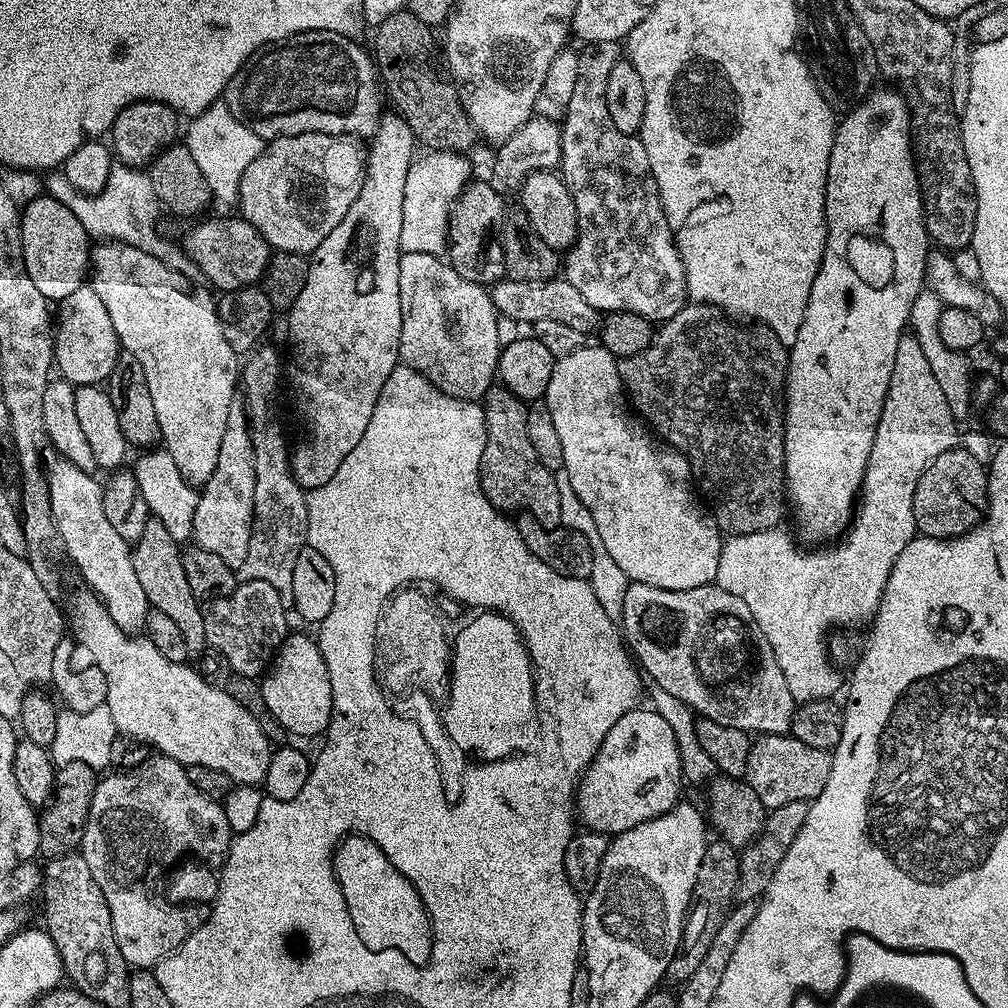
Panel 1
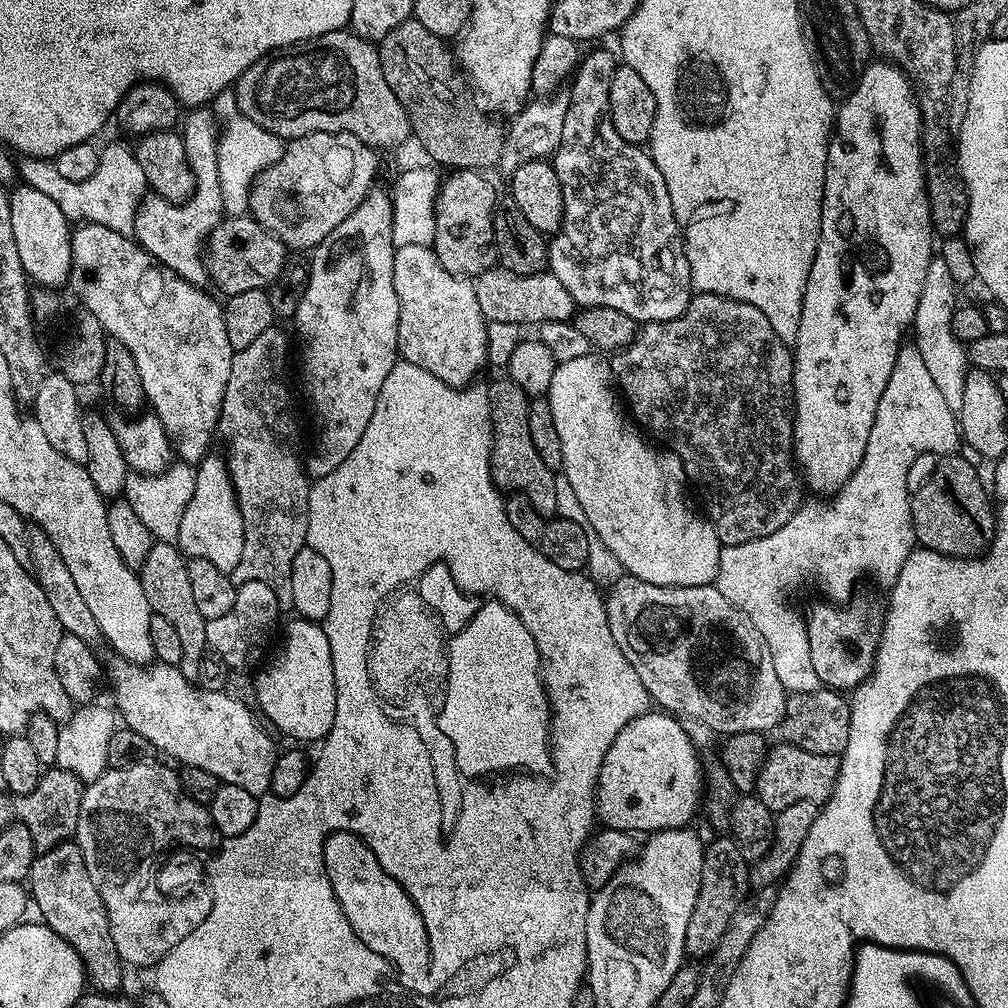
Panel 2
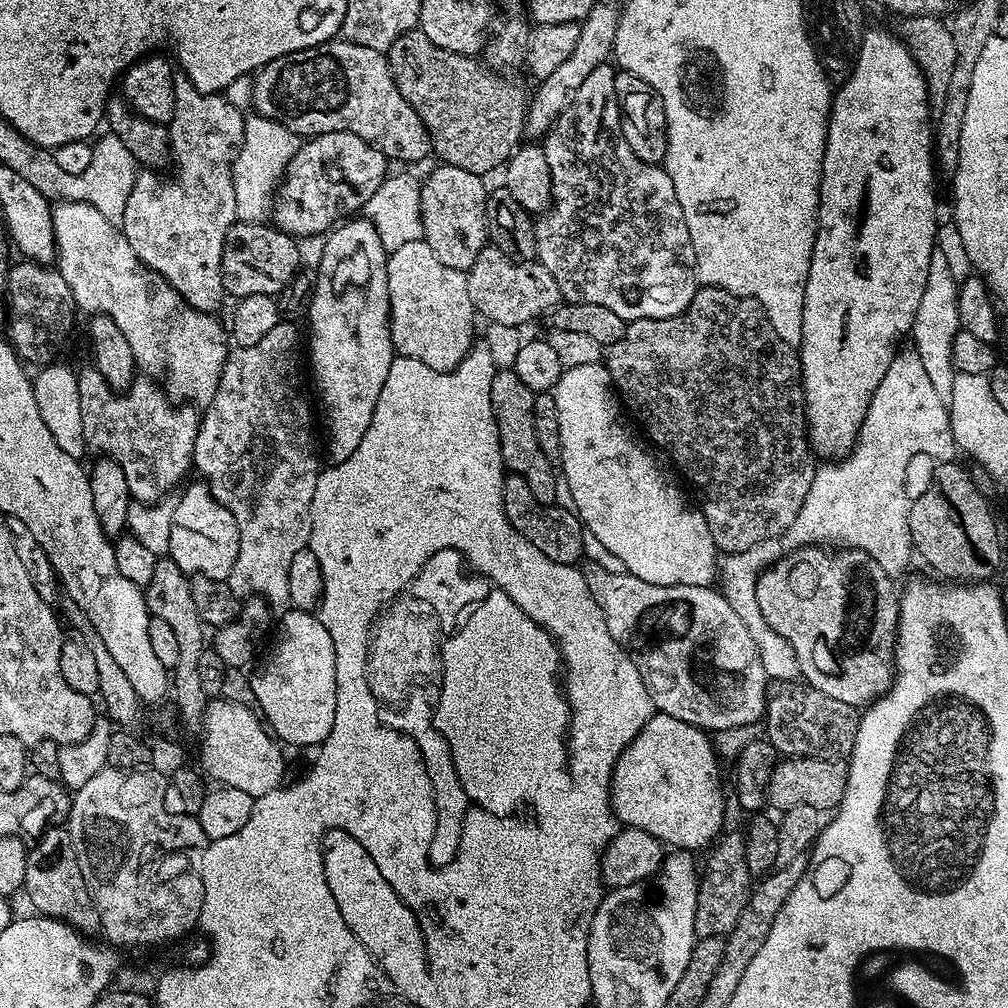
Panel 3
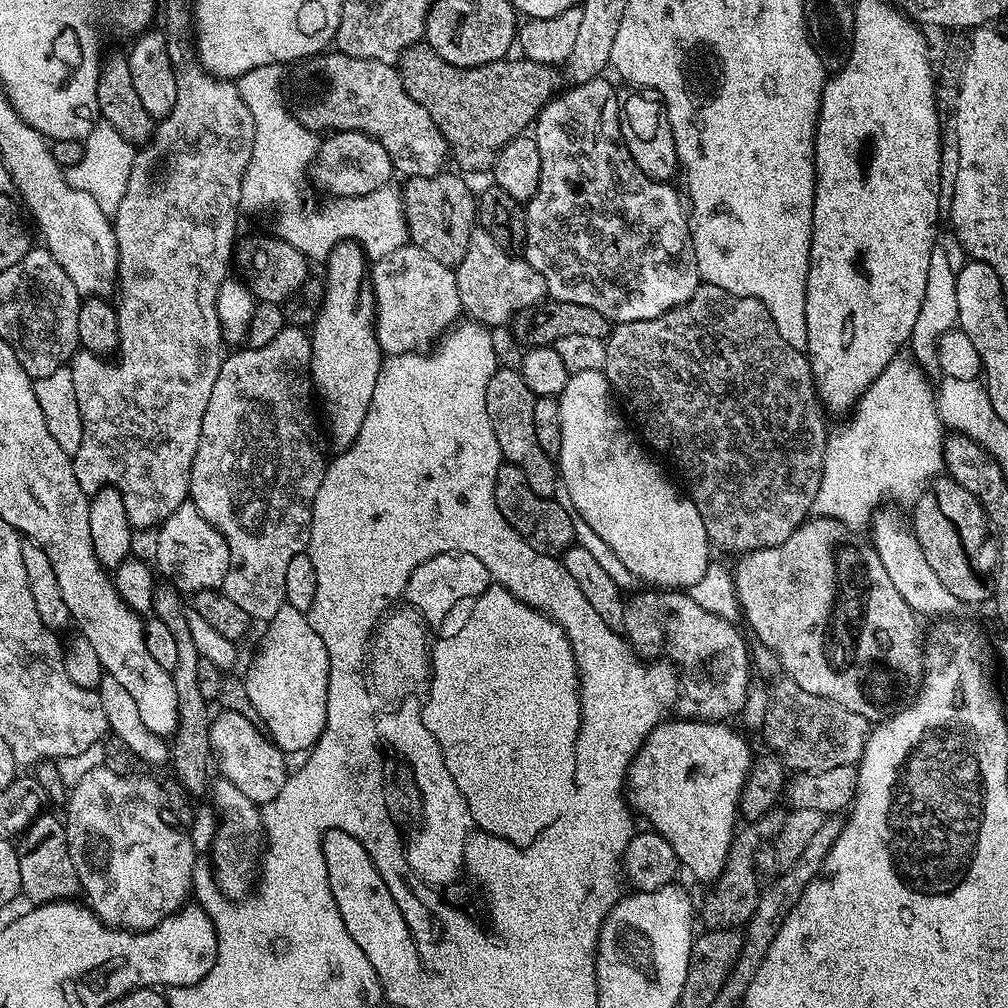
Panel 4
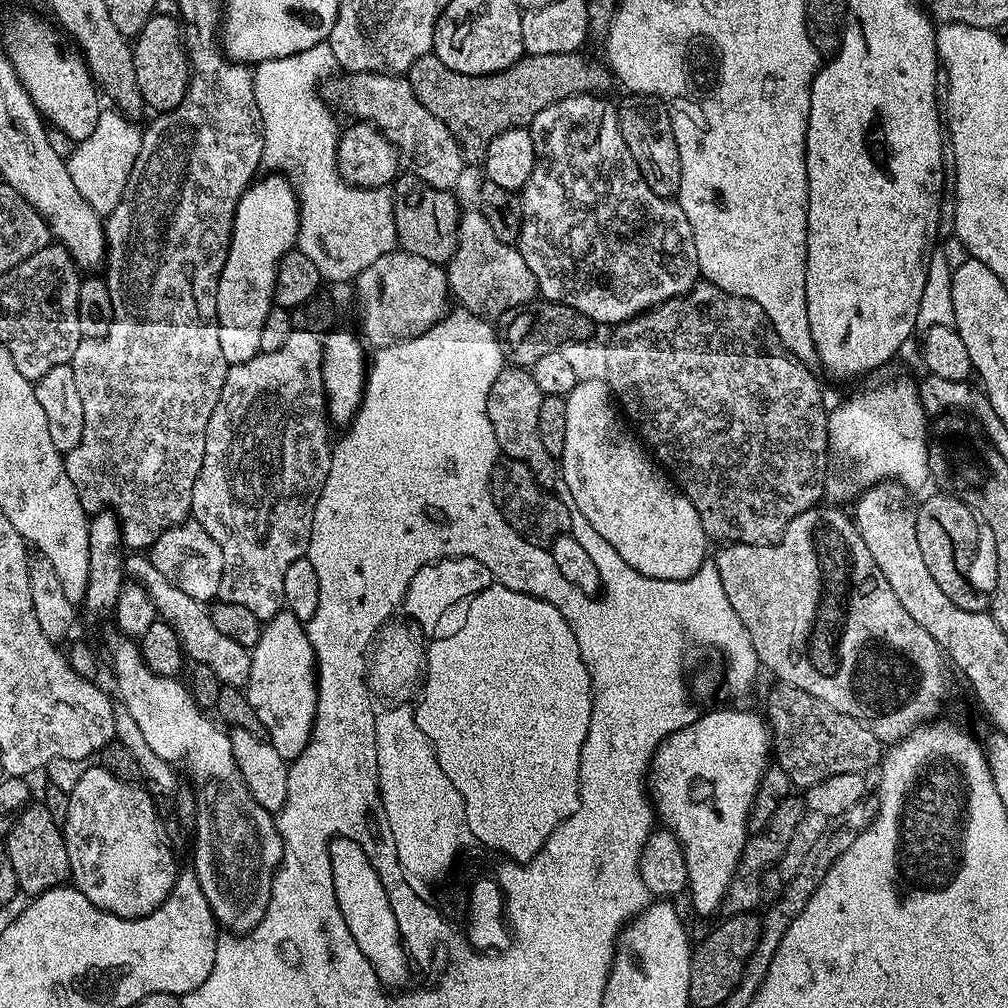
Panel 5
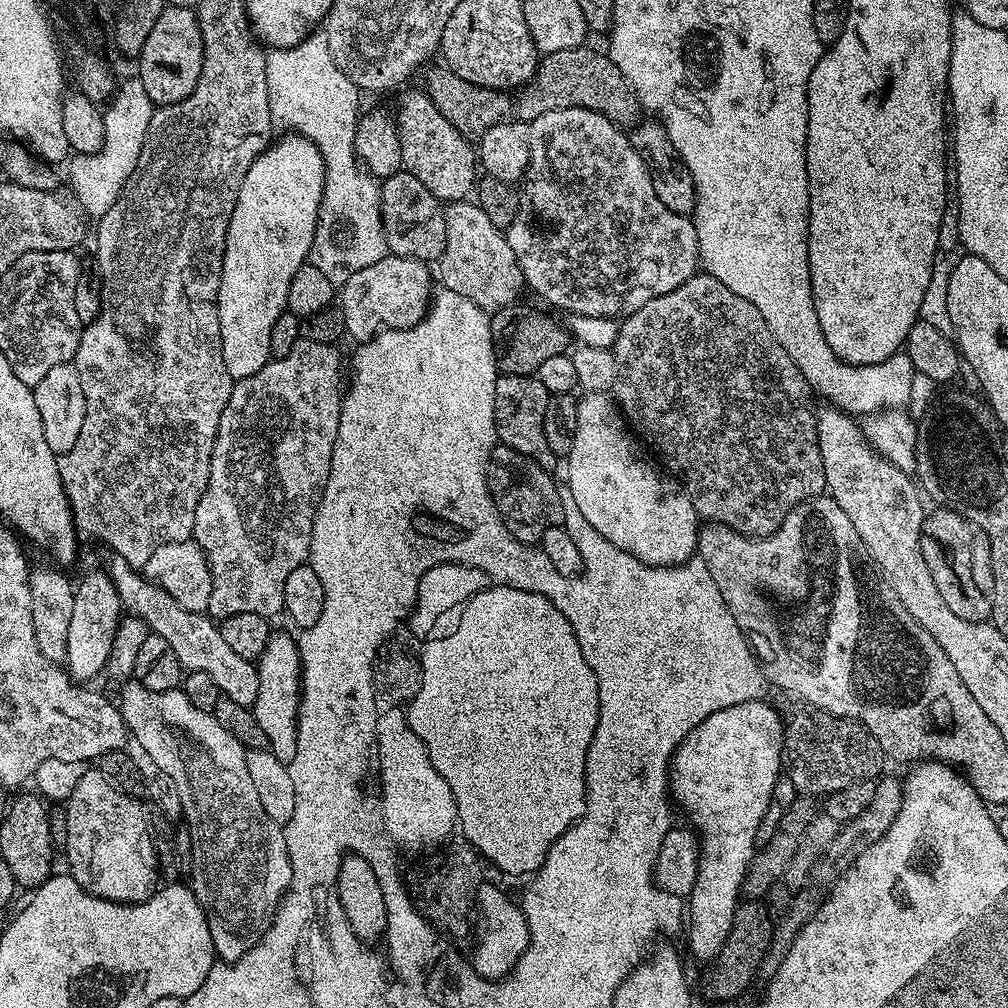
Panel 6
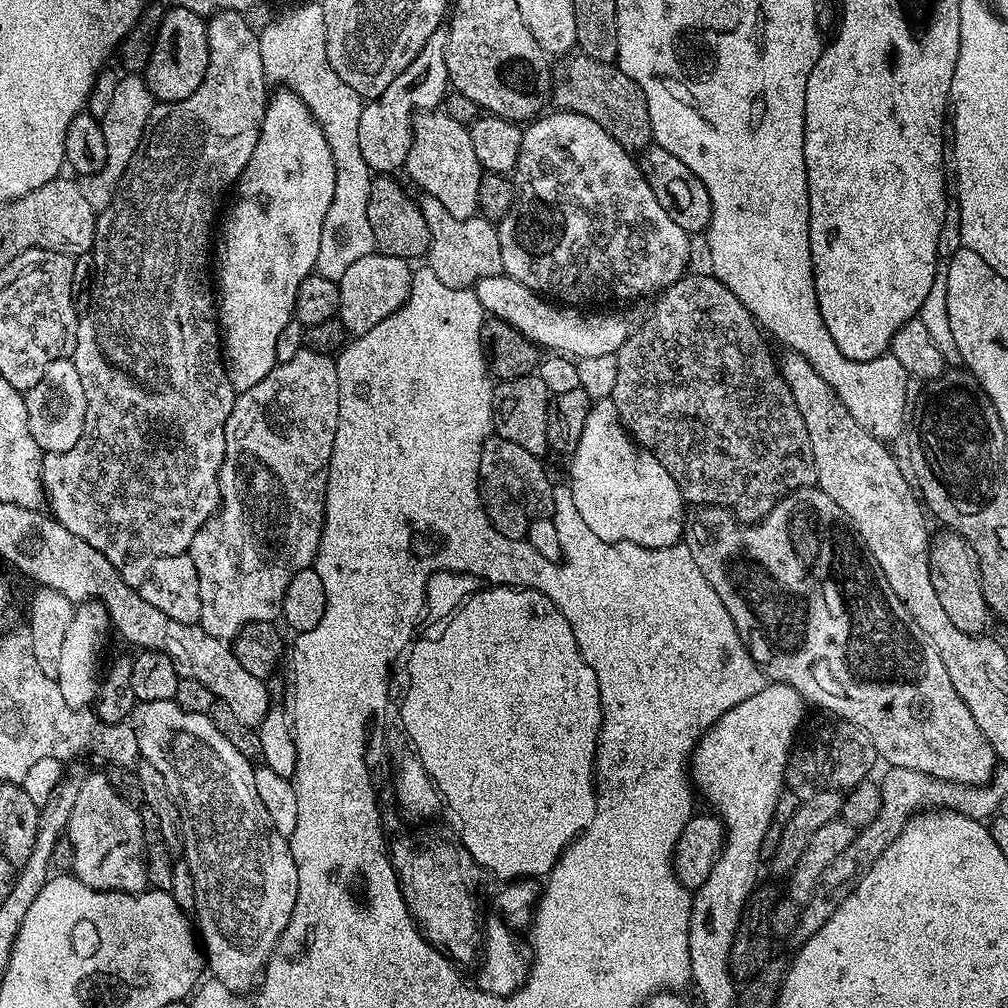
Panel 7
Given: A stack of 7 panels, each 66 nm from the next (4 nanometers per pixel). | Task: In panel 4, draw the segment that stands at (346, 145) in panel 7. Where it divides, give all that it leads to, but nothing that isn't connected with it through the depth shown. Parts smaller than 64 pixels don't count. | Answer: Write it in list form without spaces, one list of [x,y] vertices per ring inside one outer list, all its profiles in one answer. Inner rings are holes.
[[[244,88],[241,92],[250,114],[254,114],[256,129],[254,130],[254,150],[250,154],[250,162],[246,166],[246,174],[242,178],[242,194],[240,206],[245,213],[264,212],[277,204],[284,208],[283,239],[294,246],[309,261],[327,261],[335,244],[355,242],[364,249],[369,261],[384,260],[386,254],[394,254],[402,245],[409,243],[408,223],[404,217],[404,198],[399,187],[379,188],[370,194],[349,196],[347,198],[328,198],[321,208],[304,208],[304,200],[300,197],[300,179],[306,176],[310,165],[316,158],[316,150],[320,147],[321,137],[296,119],[290,111],[286,100],[276,100],[276,92],[272,88]]]

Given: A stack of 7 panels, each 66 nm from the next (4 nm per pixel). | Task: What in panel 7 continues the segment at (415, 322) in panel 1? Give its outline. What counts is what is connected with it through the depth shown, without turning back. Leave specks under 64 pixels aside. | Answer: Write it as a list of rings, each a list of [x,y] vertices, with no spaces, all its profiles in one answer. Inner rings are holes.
[[[379,250],[371,256],[358,258],[338,282],[340,285],[340,310],[338,318],[344,324],[349,337],[355,338],[374,330],[382,318],[390,318],[405,302],[412,289],[413,265],[397,256],[387,255]]]

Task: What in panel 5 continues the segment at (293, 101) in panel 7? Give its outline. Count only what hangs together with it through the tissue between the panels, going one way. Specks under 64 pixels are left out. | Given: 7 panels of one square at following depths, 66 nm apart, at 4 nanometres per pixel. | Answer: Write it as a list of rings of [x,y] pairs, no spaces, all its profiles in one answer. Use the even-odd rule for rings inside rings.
[[[268,174],[268,177],[257,179],[248,185],[248,189],[242,194],[242,198],[236,207],[234,214],[234,222],[232,223],[232,241],[228,247],[228,257],[222,266],[222,274],[218,282],[218,298],[216,299],[216,317],[218,318],[218,342],[222,349],[222,358],[226,358],[228,365],[245,364],[250,362],[250,358],[254,358],[261,352],[260,343],[262,342],[262,322],[266,322],[266,314],[270,314],[270,310],[274,307],[273,296],[276,290],[276,282],[280,270],[280,261],[283,260],[287,252],[296,248],[296,235],[300,232],[300,201],[297,197],[296,190],[288,181],[288,177],[283,174]]]

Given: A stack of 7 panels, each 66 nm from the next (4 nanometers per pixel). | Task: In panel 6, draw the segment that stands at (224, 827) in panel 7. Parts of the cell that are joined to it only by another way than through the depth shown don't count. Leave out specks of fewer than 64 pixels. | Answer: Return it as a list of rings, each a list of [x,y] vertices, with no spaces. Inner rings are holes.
[[[129,682],[119,692],[118,707],[131,739],[141,744],[150,754],[151,761],[169,775],[181,799],[178,808],[184,811],[182,824],[186,829],[186,840],[188,836],[188,848],[192,851],[190,887],[206,914],[217,957],[224,962],[242,958],[268,932],[276,909],[288,892],[290,858],[283,827],[275,824],[270,814],[262,810],[258,786],[254,786],[254,778],[250,778],[246,766],[244,745],[230,734],[230,730],[223,728],[212,712],[190,706],[190,698],[186,698],[180,688],[159,692]]]

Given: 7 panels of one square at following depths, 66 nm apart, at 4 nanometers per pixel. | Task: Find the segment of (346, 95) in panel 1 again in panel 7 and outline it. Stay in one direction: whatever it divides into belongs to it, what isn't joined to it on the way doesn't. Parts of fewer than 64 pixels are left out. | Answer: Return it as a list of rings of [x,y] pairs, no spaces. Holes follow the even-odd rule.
[[[424,110],[412,126],[410,154],[406,154],[403,171],[425,196],[438,198],[446,210],[459,220],[469,220],[478,212],[478,182],[482,169],[474,145],[470,143],[469,125],[458,122],[444,110]]]

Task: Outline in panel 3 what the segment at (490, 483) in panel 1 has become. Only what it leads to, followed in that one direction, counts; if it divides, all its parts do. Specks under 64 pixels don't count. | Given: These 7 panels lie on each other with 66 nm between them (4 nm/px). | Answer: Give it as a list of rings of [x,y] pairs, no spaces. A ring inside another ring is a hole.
[[[497,370],[494,382],[490,382],[490,402],[494,410],[494,418],[498,426],[498,442],[500,458],[509,473],[520,476],[526,481],[540,480],[538,476],[548,476],[554,471],[553,461],[542,454],[542,446],[538,446],[538,434],[534,434],[534,398],[536,393],[518,378],[511,370]]]

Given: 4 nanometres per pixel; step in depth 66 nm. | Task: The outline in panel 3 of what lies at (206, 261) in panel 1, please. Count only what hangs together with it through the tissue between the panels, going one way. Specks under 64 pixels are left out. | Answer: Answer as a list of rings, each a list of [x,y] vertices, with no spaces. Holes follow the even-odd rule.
[[[268,222],[230,226],[222,246],[222,286],[229,297],[239,298],[250,294],[275,296],[301,271],[300,248],[287,232]]]

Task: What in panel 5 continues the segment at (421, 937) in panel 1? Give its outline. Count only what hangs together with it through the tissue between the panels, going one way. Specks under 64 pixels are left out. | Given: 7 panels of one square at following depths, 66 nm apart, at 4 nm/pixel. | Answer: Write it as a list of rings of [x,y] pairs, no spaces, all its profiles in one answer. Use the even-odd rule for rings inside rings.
[[[336,836],[328,844],[330,854],[330,874],[334,878],[334,894],[338,910],[346,922],[346,930],[358,942],[358,950],[366,954],[376,977],[388,990],[400,990],[408,980],[410,957],[404,949],[404,940],[400,937],[398,918],[390,906],[386,886],[380,881],[381,873],[372,865],[370,852],[362,850],[358,842],[345,836]]]

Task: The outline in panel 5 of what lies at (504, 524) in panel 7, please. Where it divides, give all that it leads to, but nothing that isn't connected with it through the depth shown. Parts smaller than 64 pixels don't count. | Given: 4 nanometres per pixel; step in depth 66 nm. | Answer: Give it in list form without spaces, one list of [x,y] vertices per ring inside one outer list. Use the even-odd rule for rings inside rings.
[[[504,458],[492,470],[492,501],[516,533],[532,544],[551,545],[570,529],[568,507],[556,494],[538,483],[534,474],[530,474],[530,466],[526,466],[526,462]]]

